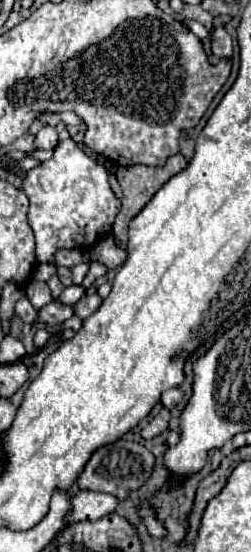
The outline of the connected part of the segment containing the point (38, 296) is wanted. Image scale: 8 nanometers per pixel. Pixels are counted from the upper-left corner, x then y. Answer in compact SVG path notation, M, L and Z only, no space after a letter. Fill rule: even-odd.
M33 280L28 284L25 292L36 310L51 303L51 293L49 293L49 287L45 282Z

